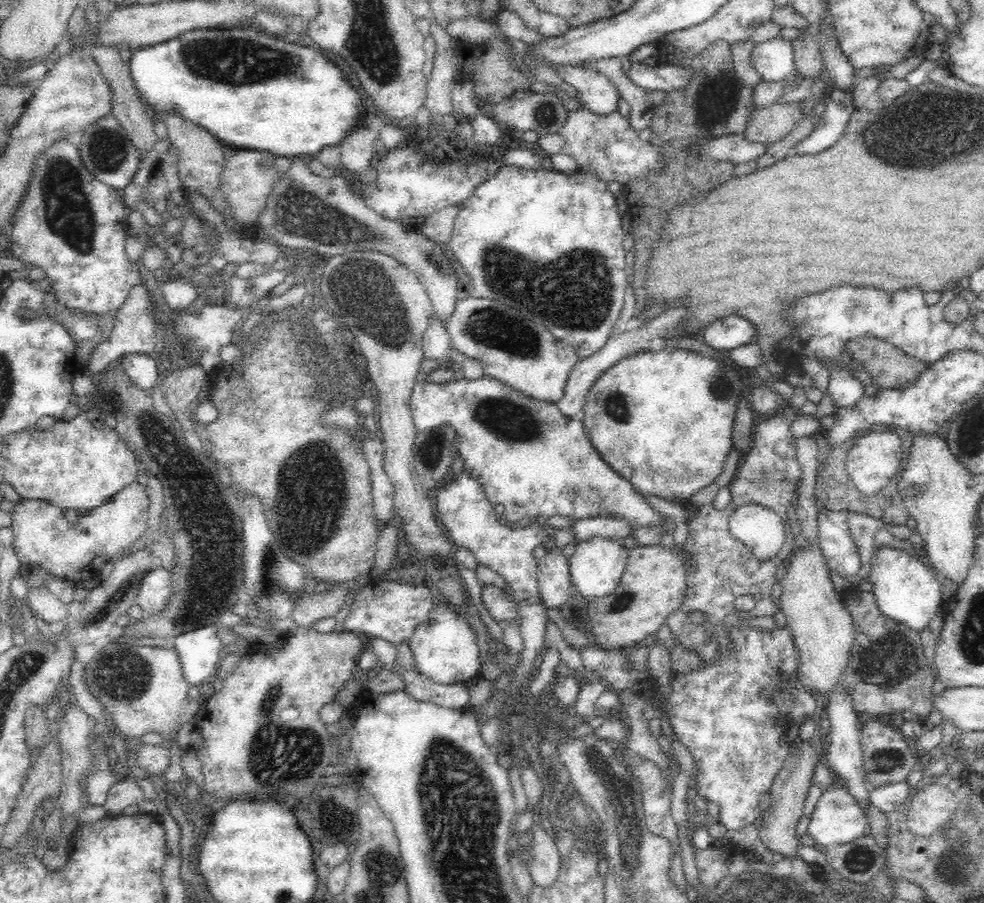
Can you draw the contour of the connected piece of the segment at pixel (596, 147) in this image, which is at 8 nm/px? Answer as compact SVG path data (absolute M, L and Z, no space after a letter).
M581 106L575 112L568 112L560 132L543 134L537 143L548 155L567 154L574 158L579 168L589 168L602 180L619 182L624 186L636 179L637 175L642 176L648 170L660 168L660 153L646 141L640 140L638 135L630 126L629 118L624 118L620 111L597 115Z

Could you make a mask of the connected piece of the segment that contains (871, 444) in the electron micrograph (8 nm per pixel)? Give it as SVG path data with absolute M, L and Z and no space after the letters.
M866 431L852 439L846 452L845 470L854 479L858 491L864 496L882 494L883 489L900 472L900 462L906 456L906 448L902 447L902 439L896 433Z

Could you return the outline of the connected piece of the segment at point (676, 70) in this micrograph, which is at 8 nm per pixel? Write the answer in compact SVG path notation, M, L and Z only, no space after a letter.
M668 58L655 67L646 66L642 61L630 61L630 71L627 73L627 77L634 85L650 91L684 88L690 76L692 72L686 67L675 65Z

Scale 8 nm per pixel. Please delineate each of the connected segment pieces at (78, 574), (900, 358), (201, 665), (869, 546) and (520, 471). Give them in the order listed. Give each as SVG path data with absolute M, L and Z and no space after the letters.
M136 481L128 484L106 504L78 518L77 525L73 527L67 522L64 510L51 505L47 500L21 499L11 513L13 546L21 570L30 571L38 566L52 576L75 583L87 578L97 579L105 563L122 556L146 532L149 497L145 488Z
M874 336L852 340L845 346L860 359L874 384L883 389L906 390L932 366Z
M214 625L178 634L174 649L188 686L200 687L219 667L223 643Z
M848 513L846 521L860 555L861 568L857 577L869 578L871 558L876 548L873 536L877 530L886 528L887 524L880 518L872 518L872 516L860 513Z
M487 375L479 380L454 378L442 384L427 380L417 382L410 392L409 410L417 433L442 425L454 428L455 455L463 460L464 471L482 483L488 500L494 505L503 505L504 521L508 525L526 523L539 514L570 517L573 520L615 514L627 518L636 529L656 524L669 529L668 518L655 511L645 496L636 492L632 484L616 473L594 448L584 430L583 412L571 420L560 412L557 404L533 400Z

